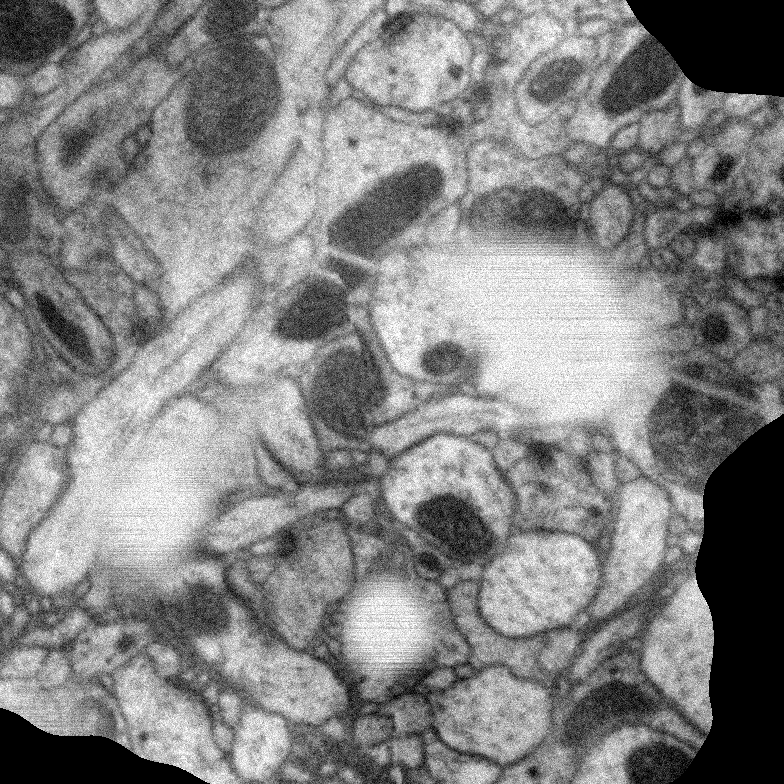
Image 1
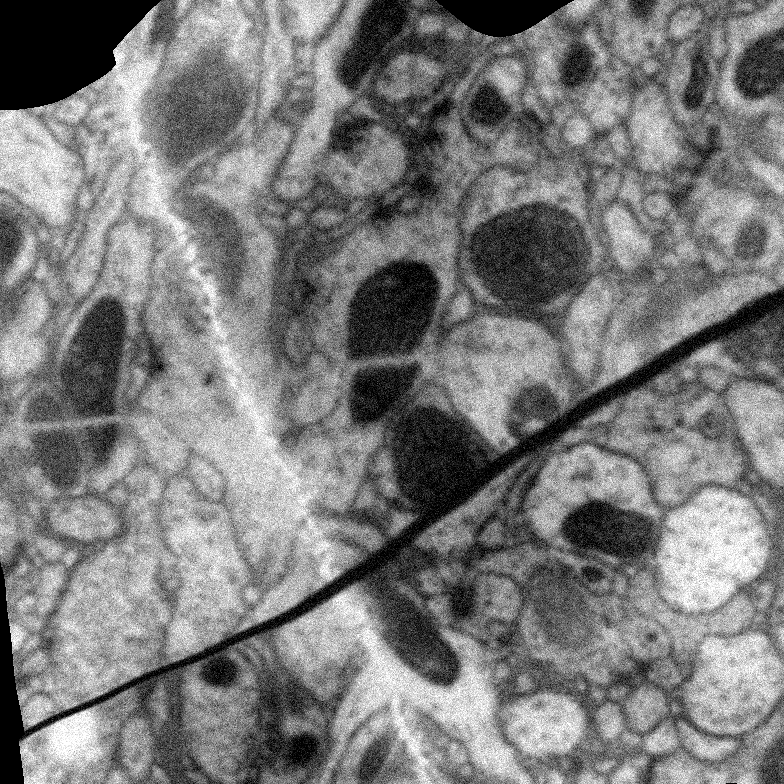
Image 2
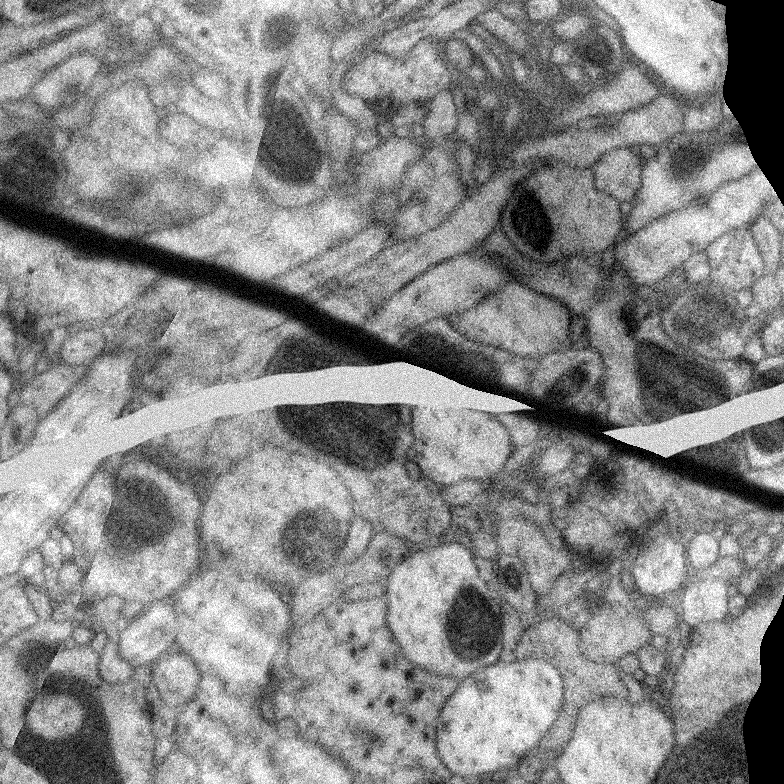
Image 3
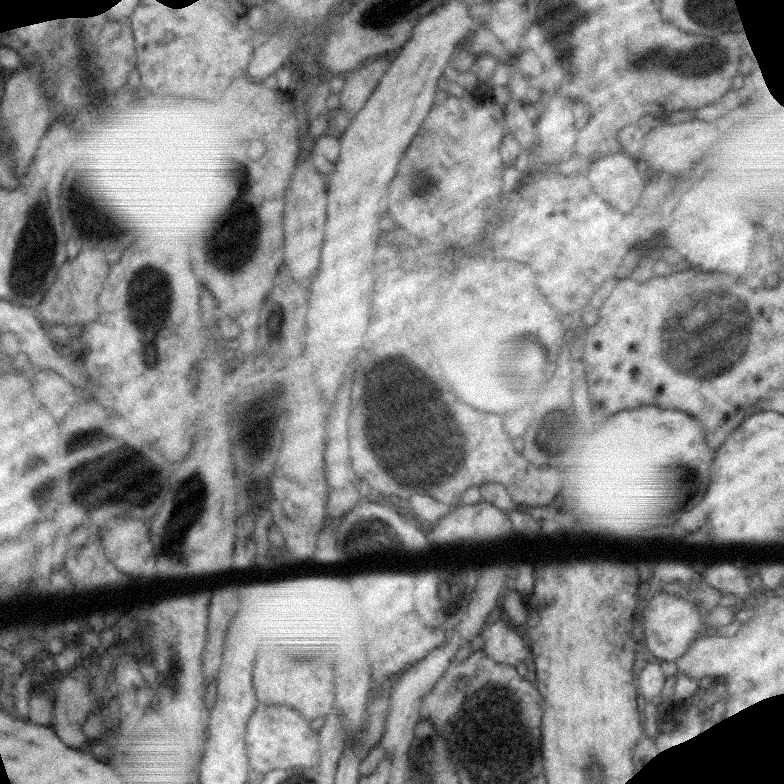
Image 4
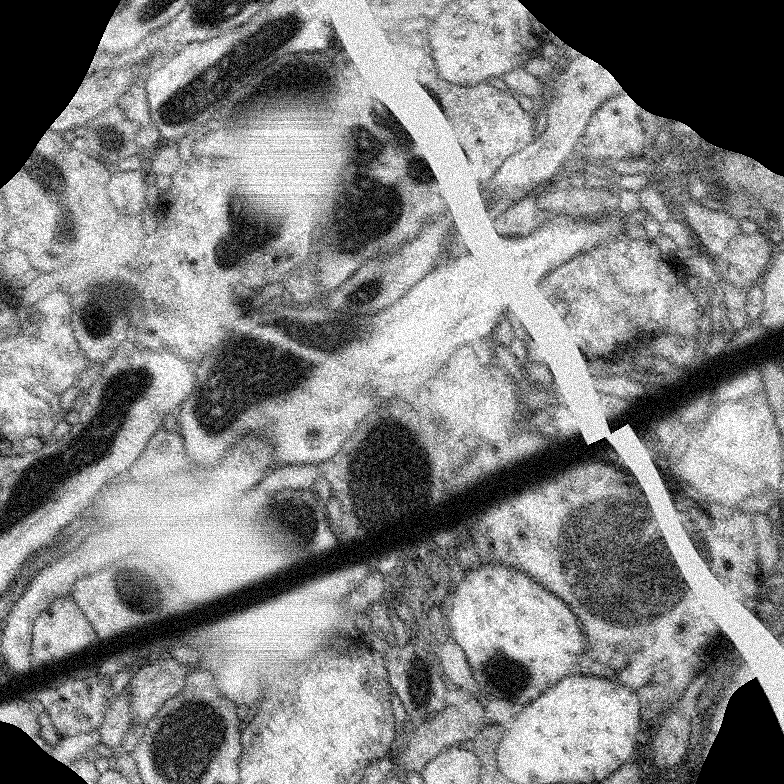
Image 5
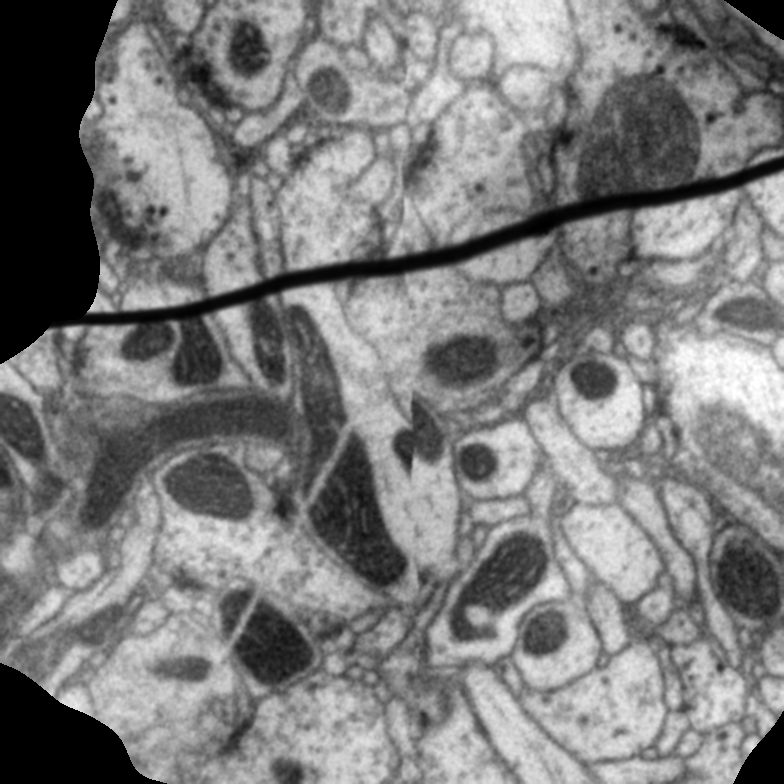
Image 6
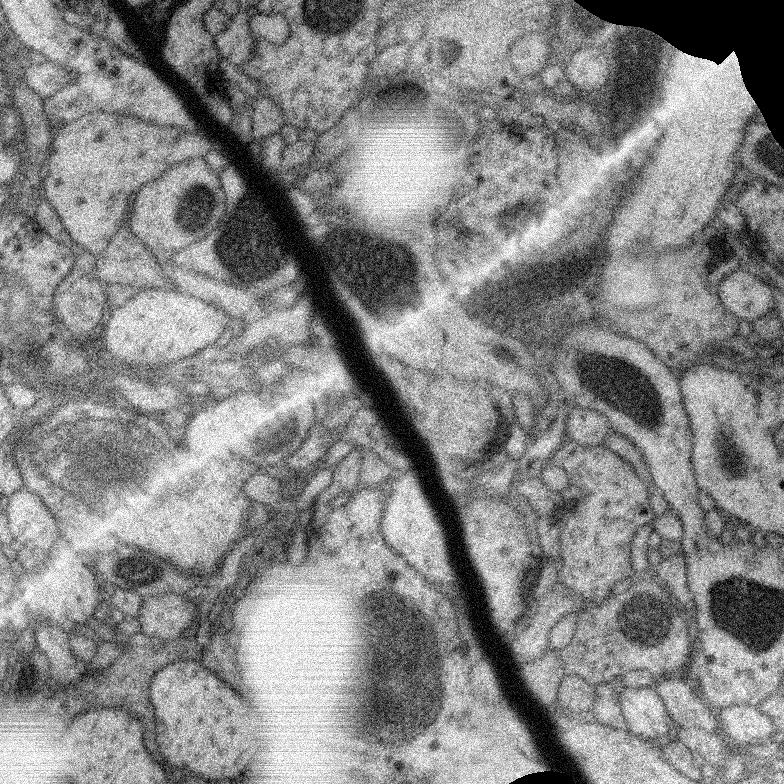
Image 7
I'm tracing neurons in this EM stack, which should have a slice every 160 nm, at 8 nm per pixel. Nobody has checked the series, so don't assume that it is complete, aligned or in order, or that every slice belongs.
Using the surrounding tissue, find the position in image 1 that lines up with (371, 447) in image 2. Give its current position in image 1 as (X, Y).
(294, 347)

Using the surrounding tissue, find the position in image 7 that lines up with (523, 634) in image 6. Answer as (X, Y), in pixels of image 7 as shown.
(218, 192)

